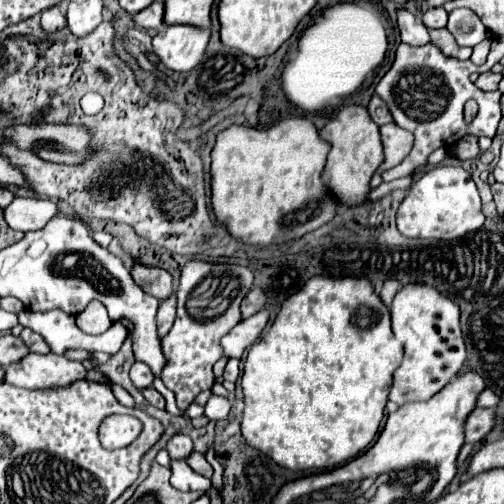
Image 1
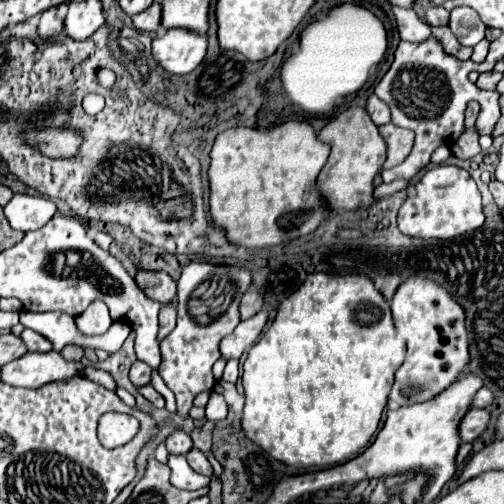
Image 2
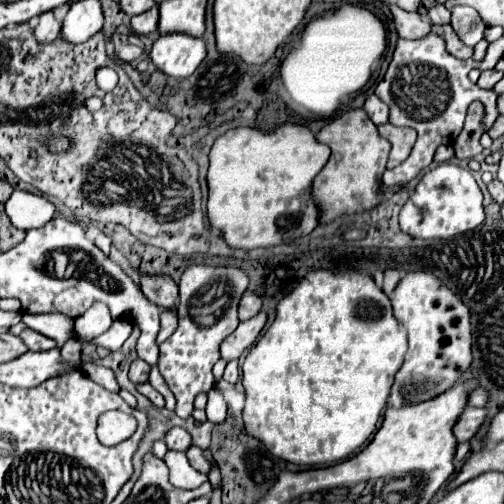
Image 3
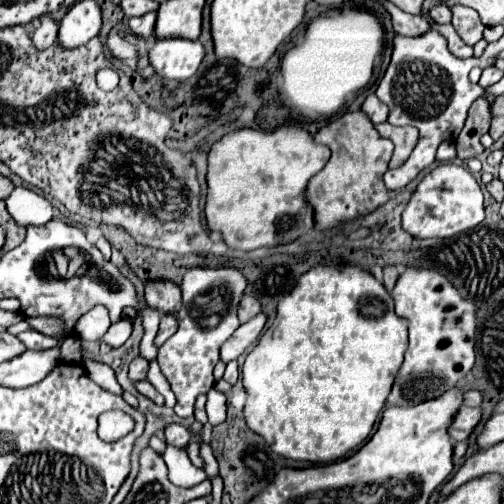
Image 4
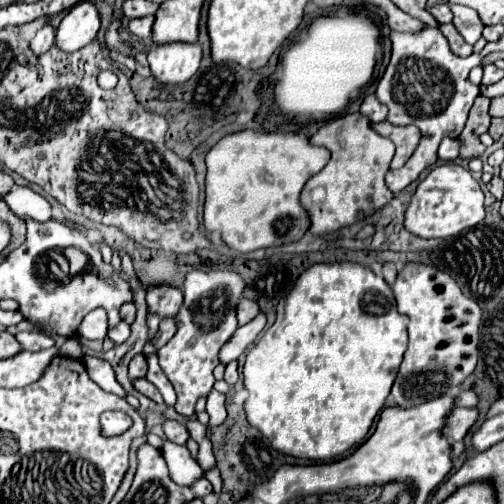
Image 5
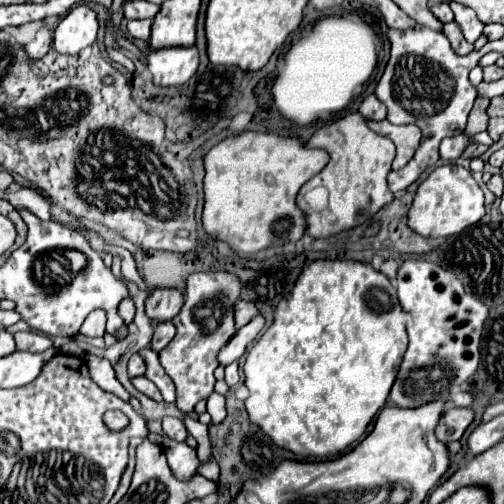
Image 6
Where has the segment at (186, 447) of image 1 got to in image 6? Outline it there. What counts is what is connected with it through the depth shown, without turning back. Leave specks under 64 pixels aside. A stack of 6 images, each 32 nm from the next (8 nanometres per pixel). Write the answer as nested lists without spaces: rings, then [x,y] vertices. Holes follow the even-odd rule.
[[[164,418],[162,420],[162,430],[168,438],[172,438],[176,442],[184,442],[188,438],[188,430],[186,430],[184,422],[178,420],[178,418]]]

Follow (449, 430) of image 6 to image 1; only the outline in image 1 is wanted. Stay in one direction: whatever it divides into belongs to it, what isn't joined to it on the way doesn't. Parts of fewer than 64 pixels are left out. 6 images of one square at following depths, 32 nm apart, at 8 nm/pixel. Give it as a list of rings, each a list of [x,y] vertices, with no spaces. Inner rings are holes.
[[[476,408],[466,420],[466,442],[480,442],[496,424],[494,408]]]

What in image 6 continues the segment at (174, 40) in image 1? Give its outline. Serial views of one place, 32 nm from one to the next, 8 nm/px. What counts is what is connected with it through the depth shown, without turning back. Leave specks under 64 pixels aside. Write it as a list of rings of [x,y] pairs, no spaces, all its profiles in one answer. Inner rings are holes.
[[[170,46],[148,52],[148,68],[160,88],[182,86],[198,70],[200,54],[196,46]]]

